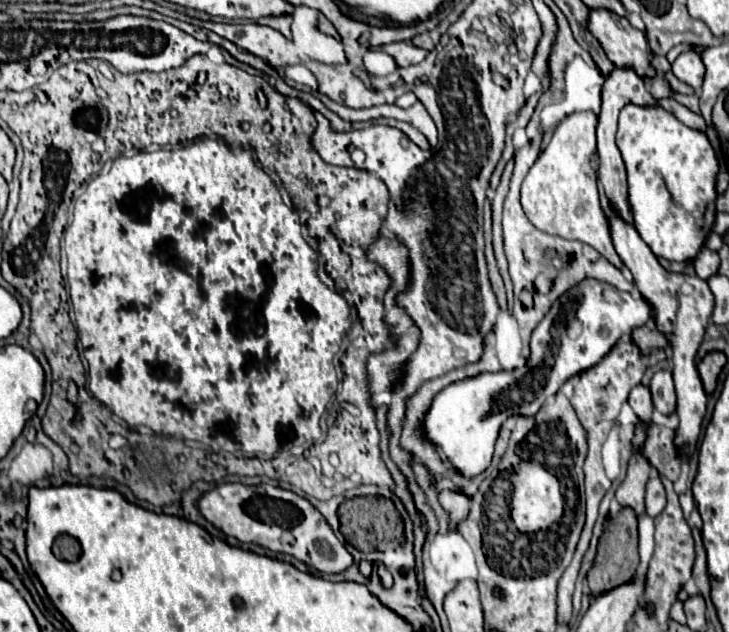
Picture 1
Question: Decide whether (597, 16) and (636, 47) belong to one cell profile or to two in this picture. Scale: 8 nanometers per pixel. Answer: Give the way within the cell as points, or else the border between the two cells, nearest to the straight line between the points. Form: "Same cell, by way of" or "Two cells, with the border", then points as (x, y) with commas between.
Same cell, by way of (617, 33)

